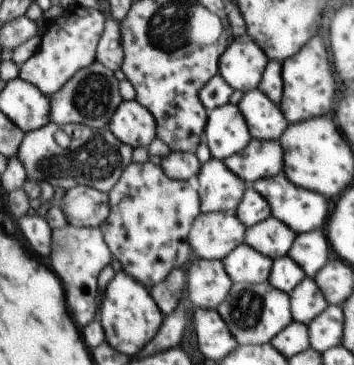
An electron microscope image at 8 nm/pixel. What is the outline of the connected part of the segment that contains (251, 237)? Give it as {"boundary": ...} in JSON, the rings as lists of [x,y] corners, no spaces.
{"boundary":[[[273,216],[252,225],[244,235],[244,243],[274,260],[287,255],[295,241],[296,232]]]}

